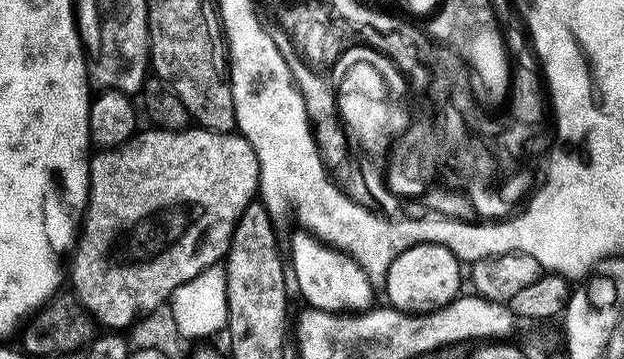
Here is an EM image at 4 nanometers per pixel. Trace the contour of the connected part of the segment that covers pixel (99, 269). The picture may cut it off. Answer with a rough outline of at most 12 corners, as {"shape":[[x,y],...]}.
{"shape":[[149,127],[88,166],[72,288],[128,330],[228,255],[245,136]]}

